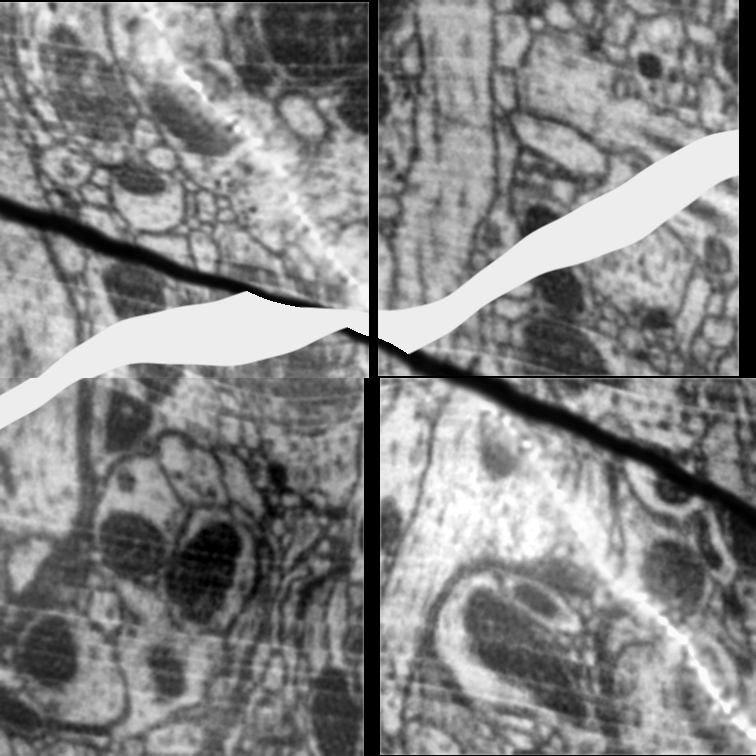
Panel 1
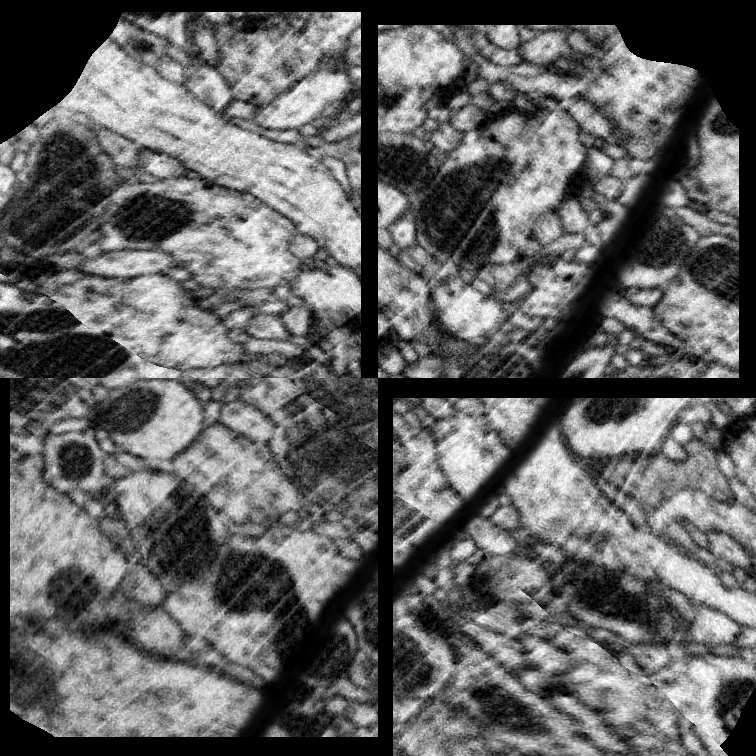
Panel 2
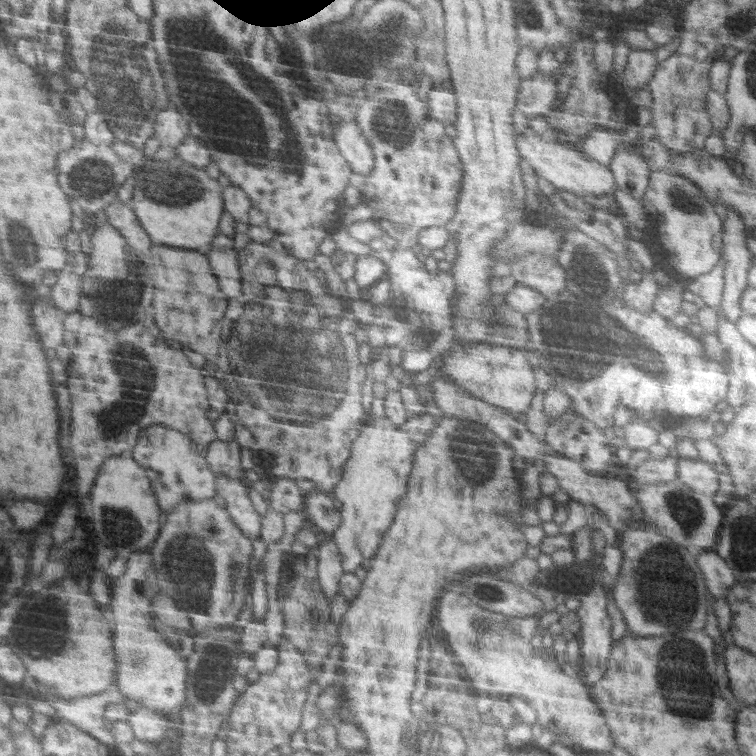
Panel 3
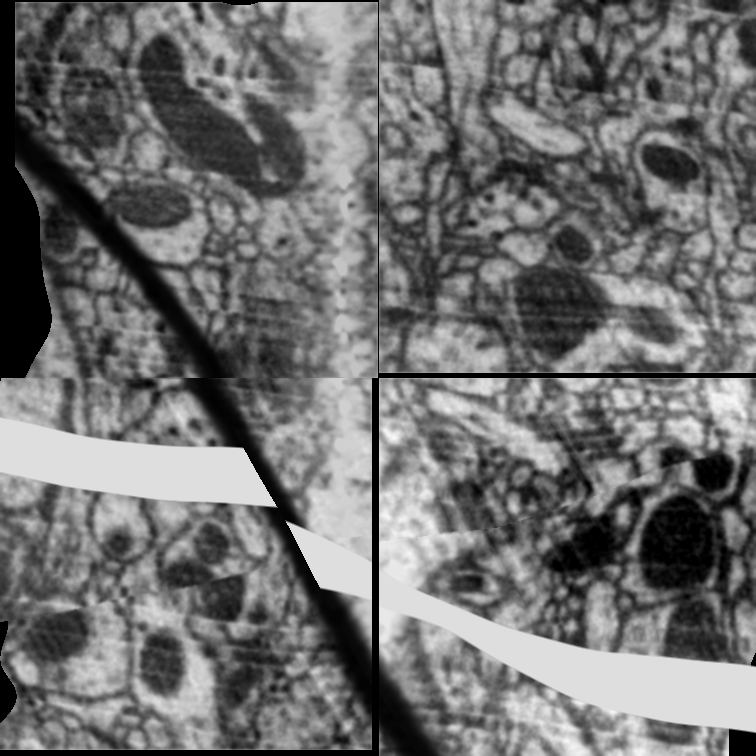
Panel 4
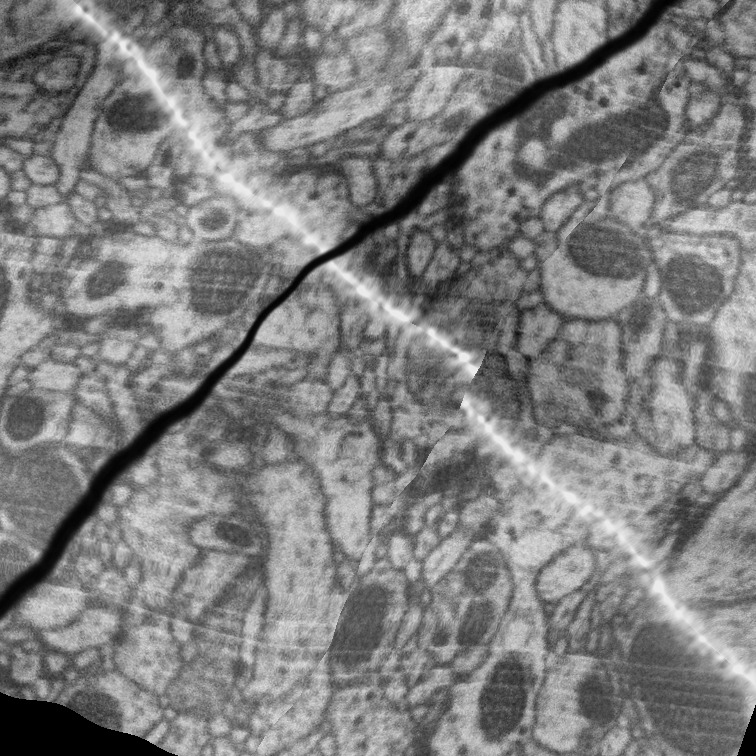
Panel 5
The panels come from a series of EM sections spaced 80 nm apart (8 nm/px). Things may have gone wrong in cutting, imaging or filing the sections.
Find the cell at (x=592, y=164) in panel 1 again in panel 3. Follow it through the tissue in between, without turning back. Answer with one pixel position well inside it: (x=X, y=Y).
(x=568, y=171)

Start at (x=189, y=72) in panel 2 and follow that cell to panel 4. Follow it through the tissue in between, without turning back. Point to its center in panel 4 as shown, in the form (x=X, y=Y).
(x=520, y=70)

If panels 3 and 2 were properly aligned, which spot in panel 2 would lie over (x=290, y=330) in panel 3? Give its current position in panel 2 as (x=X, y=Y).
(x=313, y=391)

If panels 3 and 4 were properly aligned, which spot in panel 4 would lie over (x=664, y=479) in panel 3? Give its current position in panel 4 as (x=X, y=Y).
(x=652, y=435)

